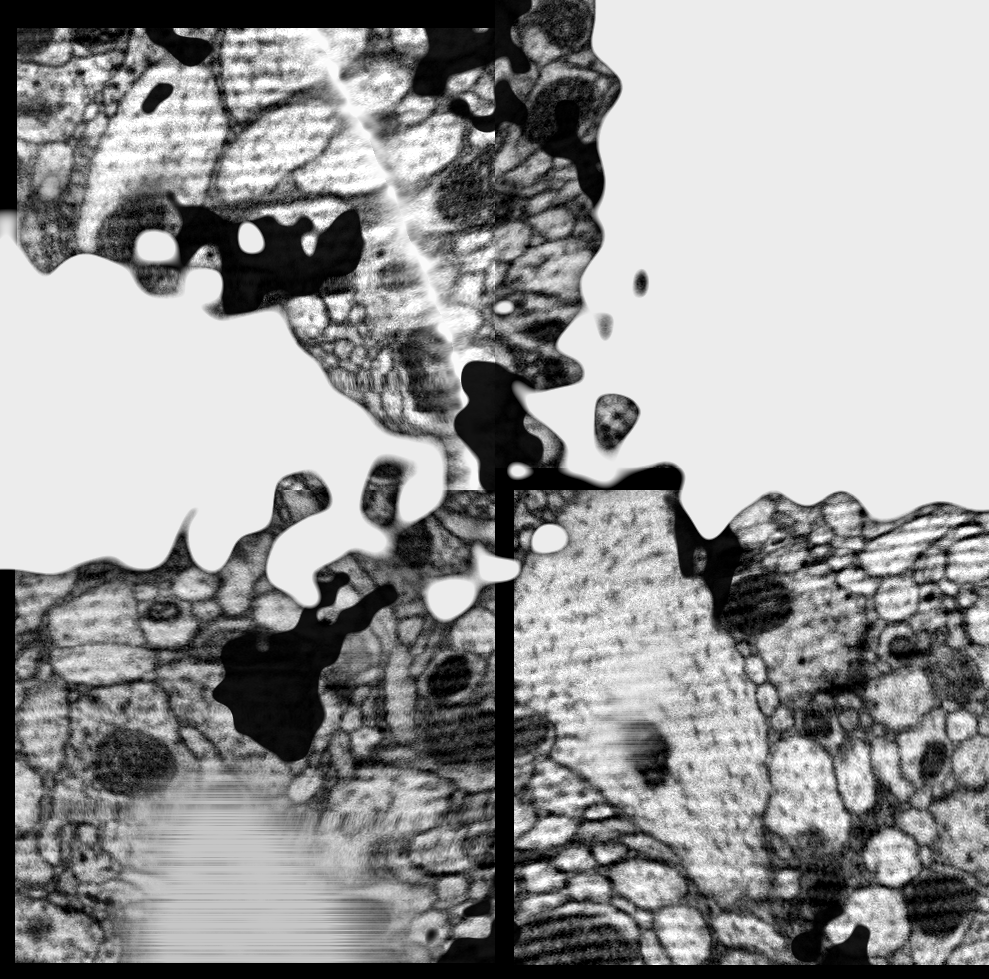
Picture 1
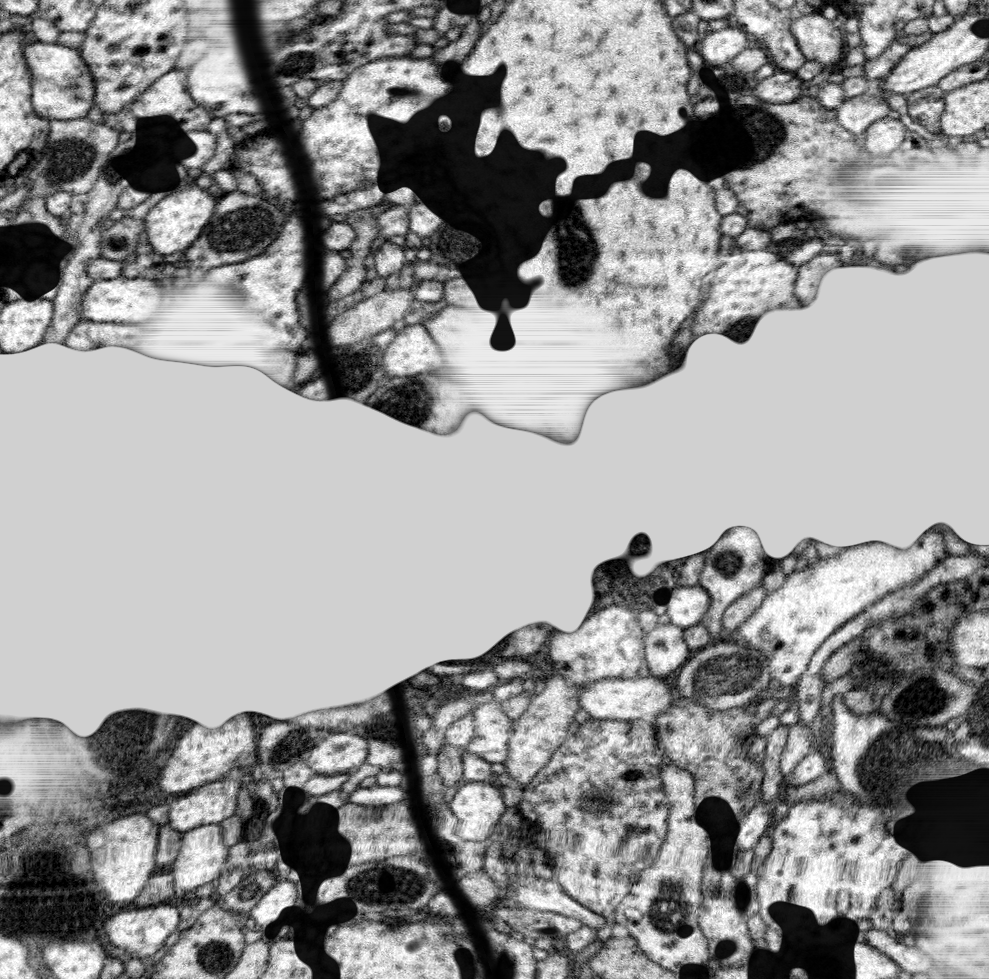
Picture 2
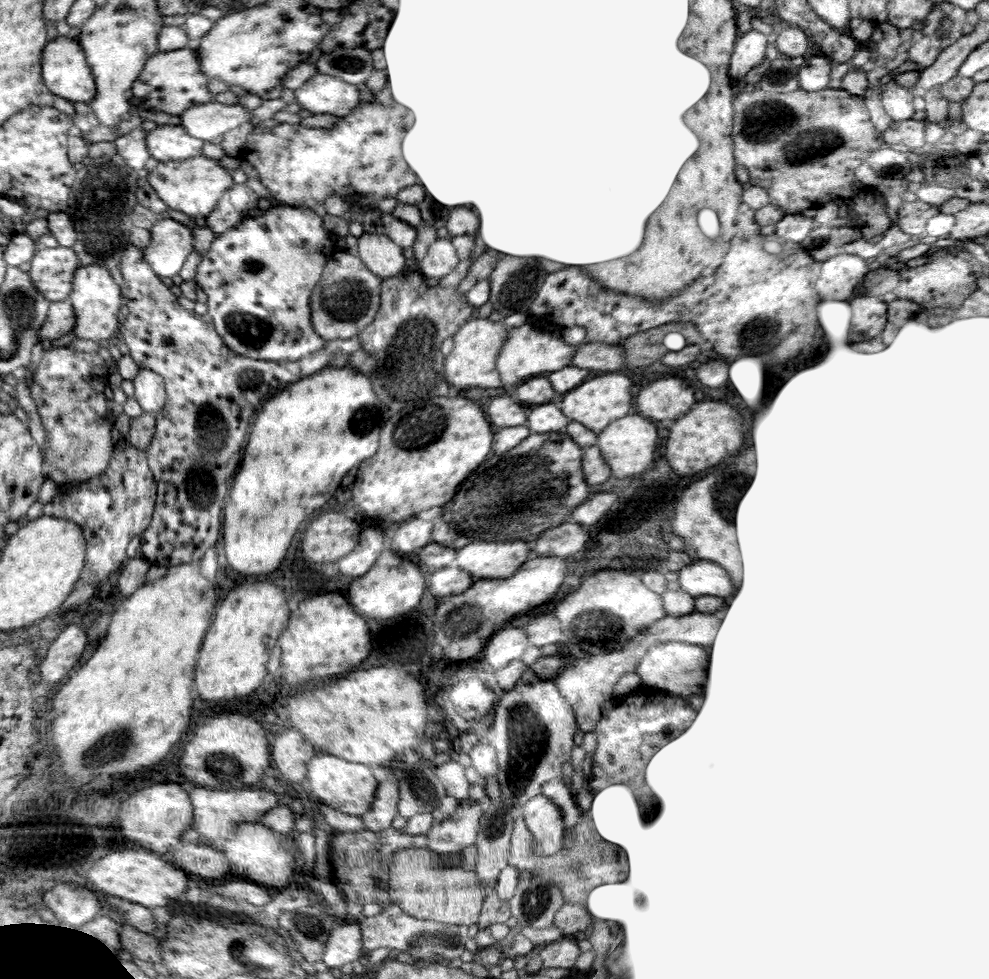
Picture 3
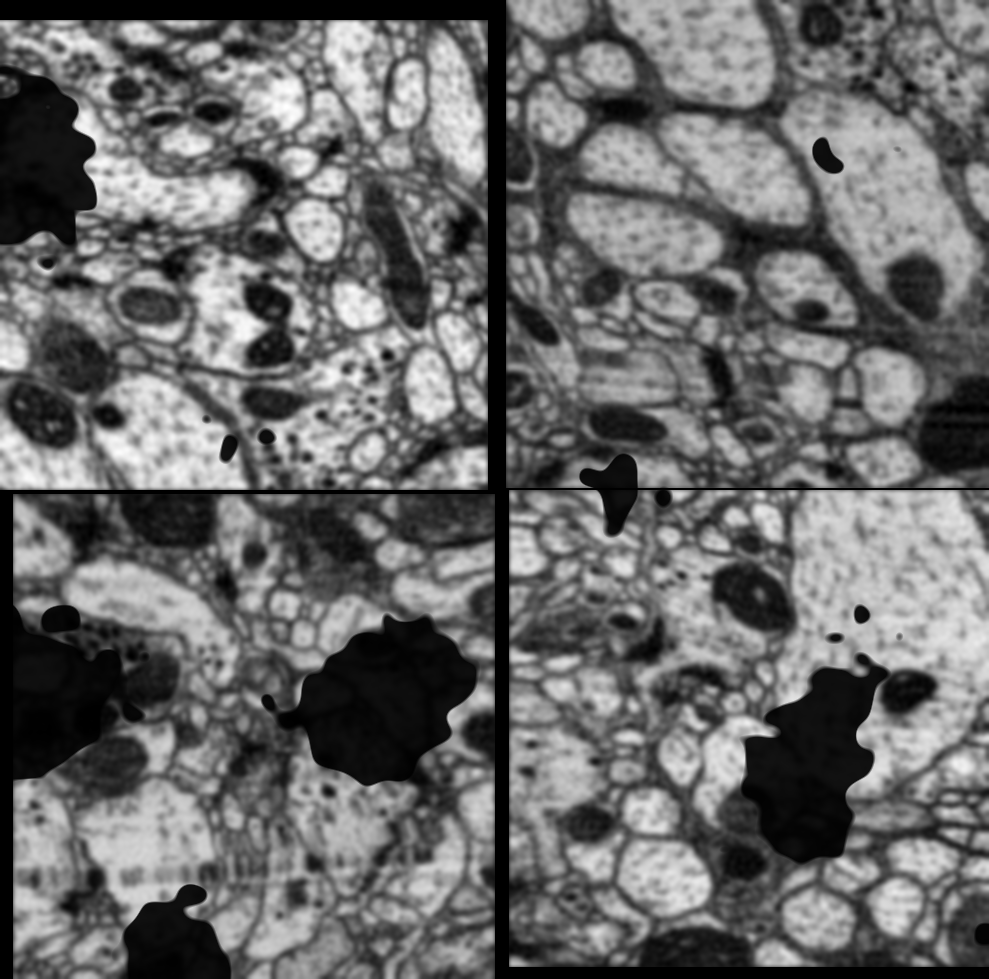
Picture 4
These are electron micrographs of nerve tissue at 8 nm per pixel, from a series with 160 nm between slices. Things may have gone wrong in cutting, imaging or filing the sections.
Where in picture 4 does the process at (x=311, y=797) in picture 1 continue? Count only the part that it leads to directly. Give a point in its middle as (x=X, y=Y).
(x=233, y=816)

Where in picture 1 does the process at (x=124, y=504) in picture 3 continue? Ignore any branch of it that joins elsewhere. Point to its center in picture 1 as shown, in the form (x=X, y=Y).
(x=45, y=104)

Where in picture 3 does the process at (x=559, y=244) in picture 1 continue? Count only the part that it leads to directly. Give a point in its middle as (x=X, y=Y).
(x=172, y=237)

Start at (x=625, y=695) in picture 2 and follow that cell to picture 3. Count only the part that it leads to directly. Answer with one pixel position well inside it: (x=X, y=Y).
(x=676, y=669)

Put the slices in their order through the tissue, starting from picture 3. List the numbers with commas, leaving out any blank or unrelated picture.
3, 4, 2, 1

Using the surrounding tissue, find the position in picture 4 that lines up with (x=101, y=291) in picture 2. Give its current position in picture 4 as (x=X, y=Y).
(x=392, y=304)

